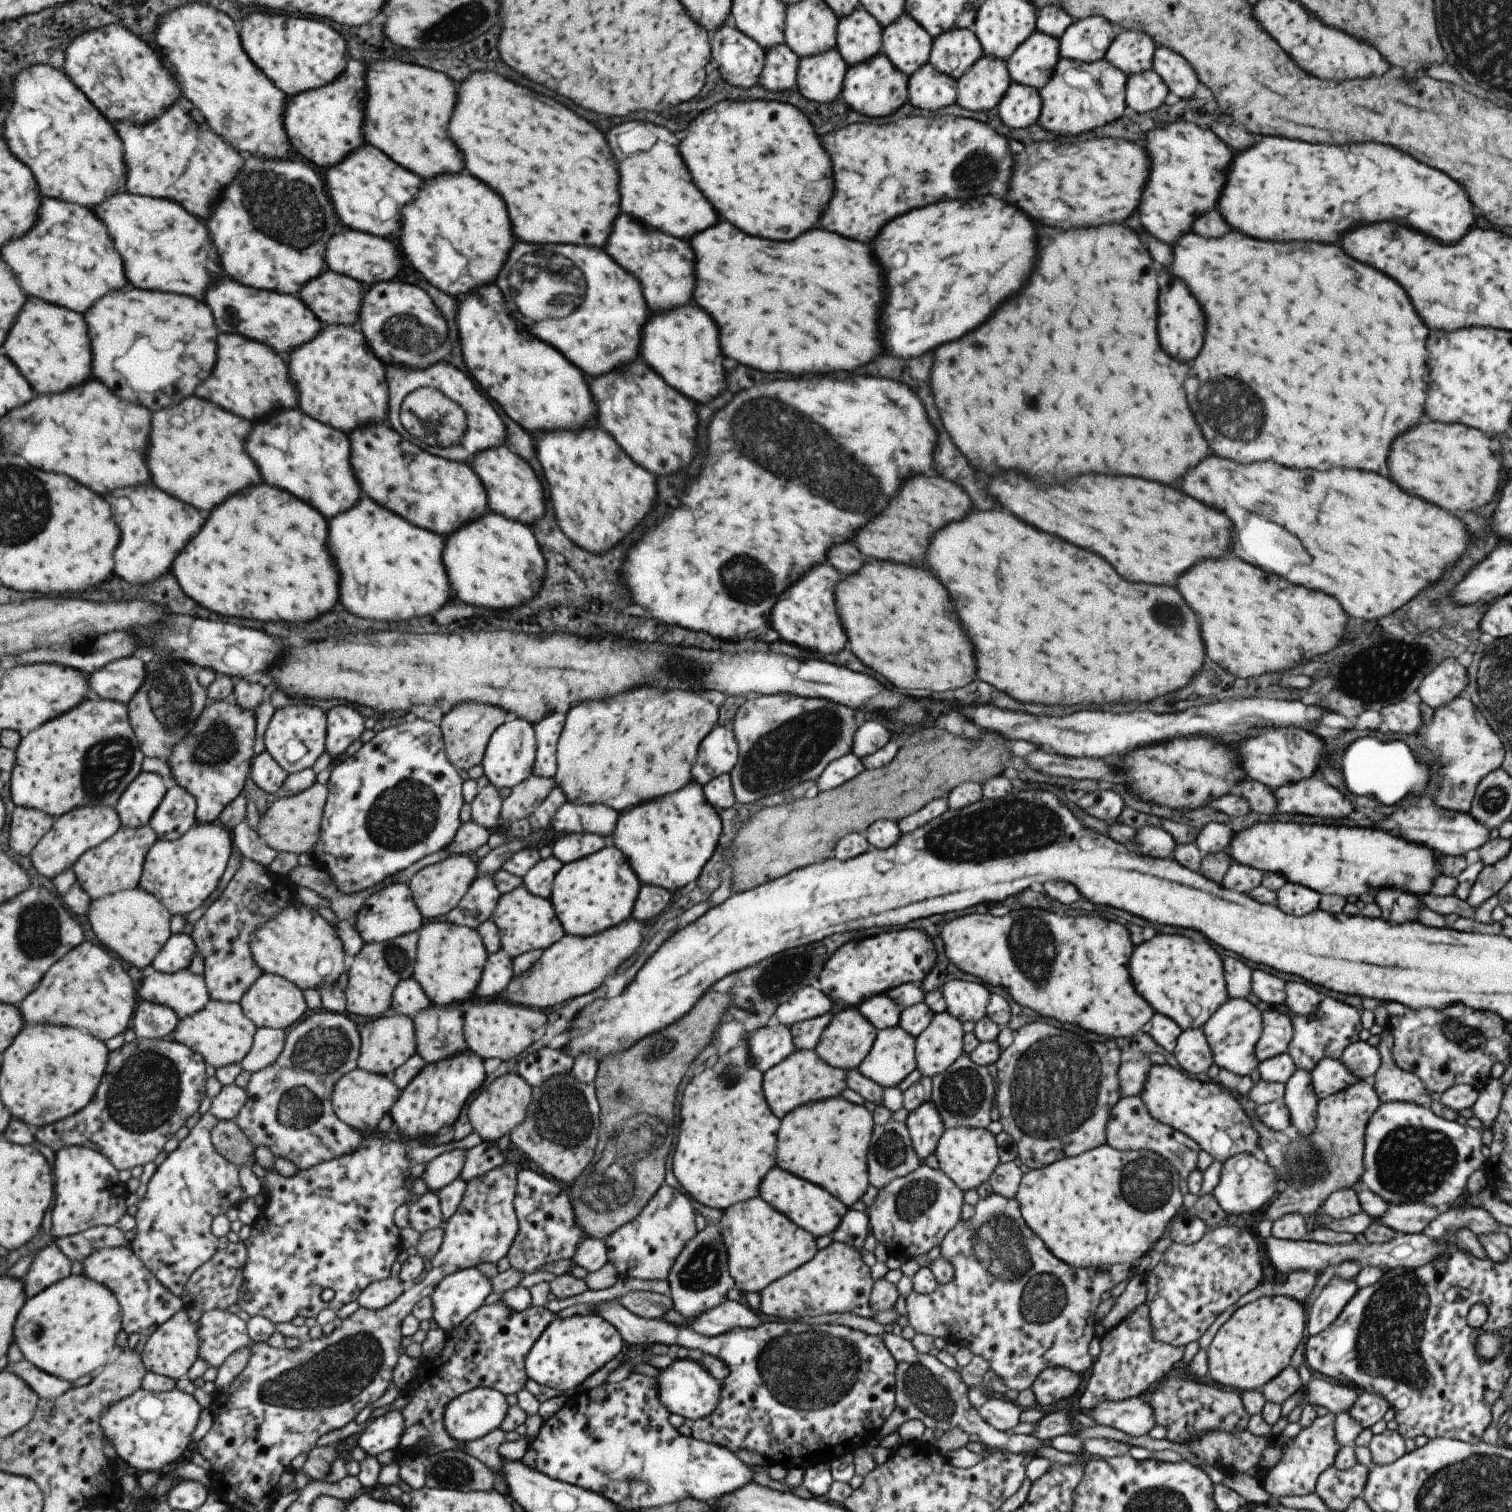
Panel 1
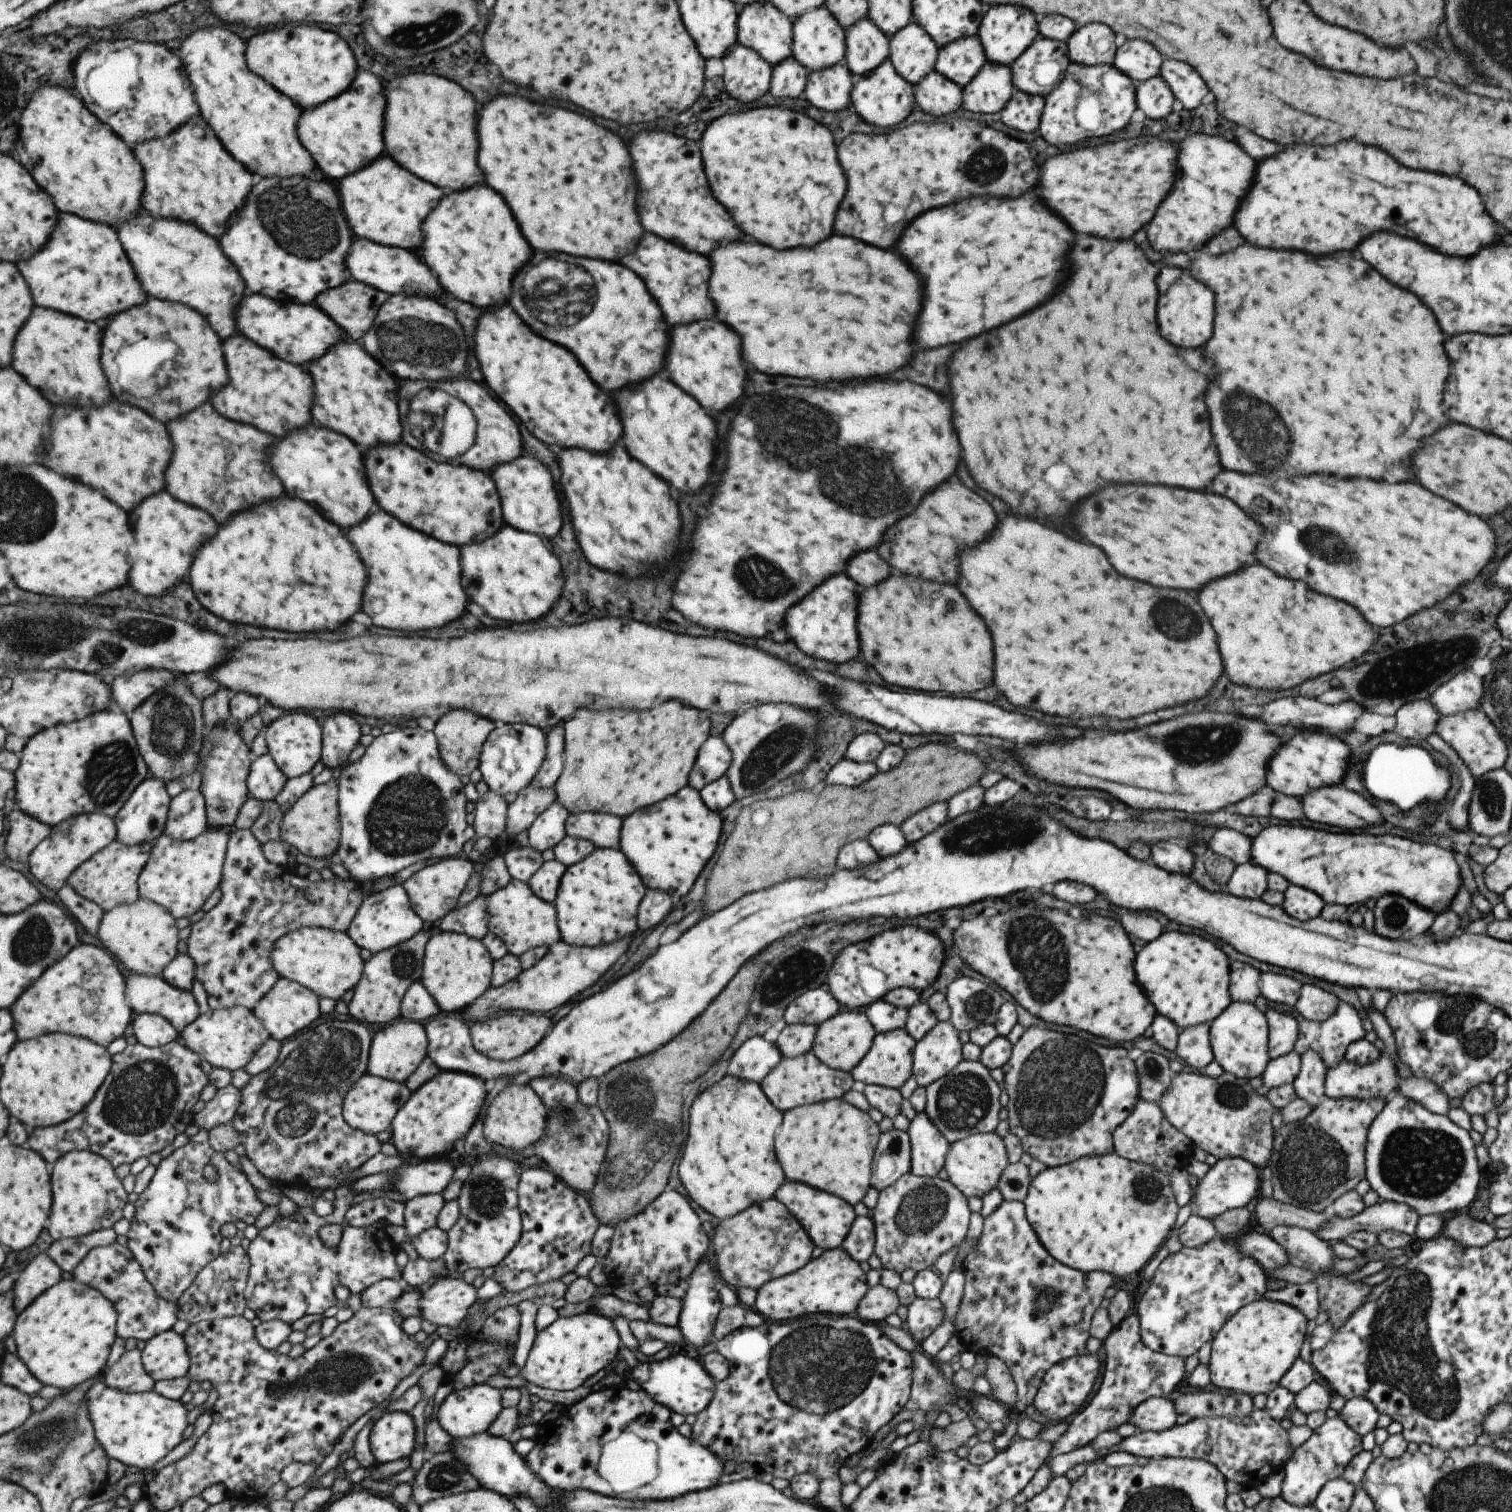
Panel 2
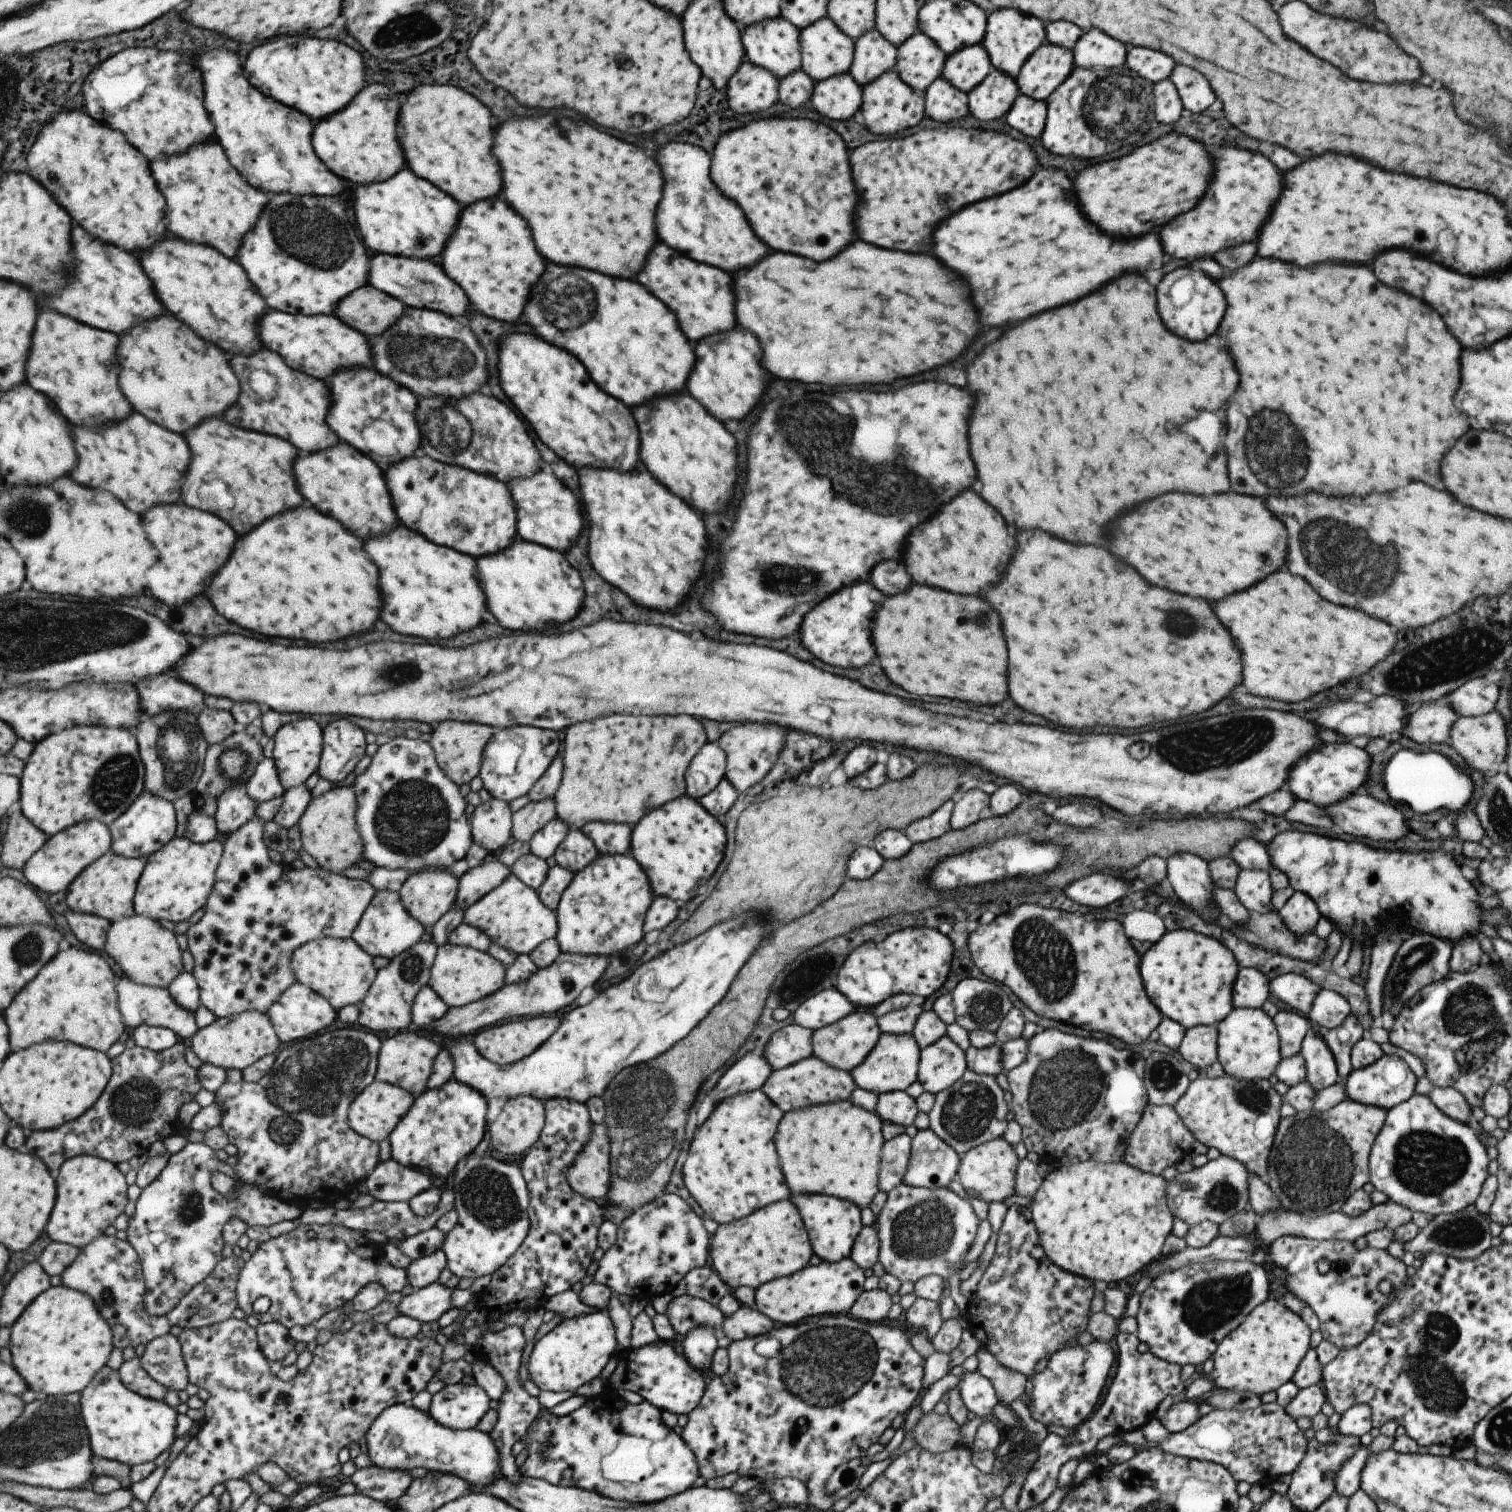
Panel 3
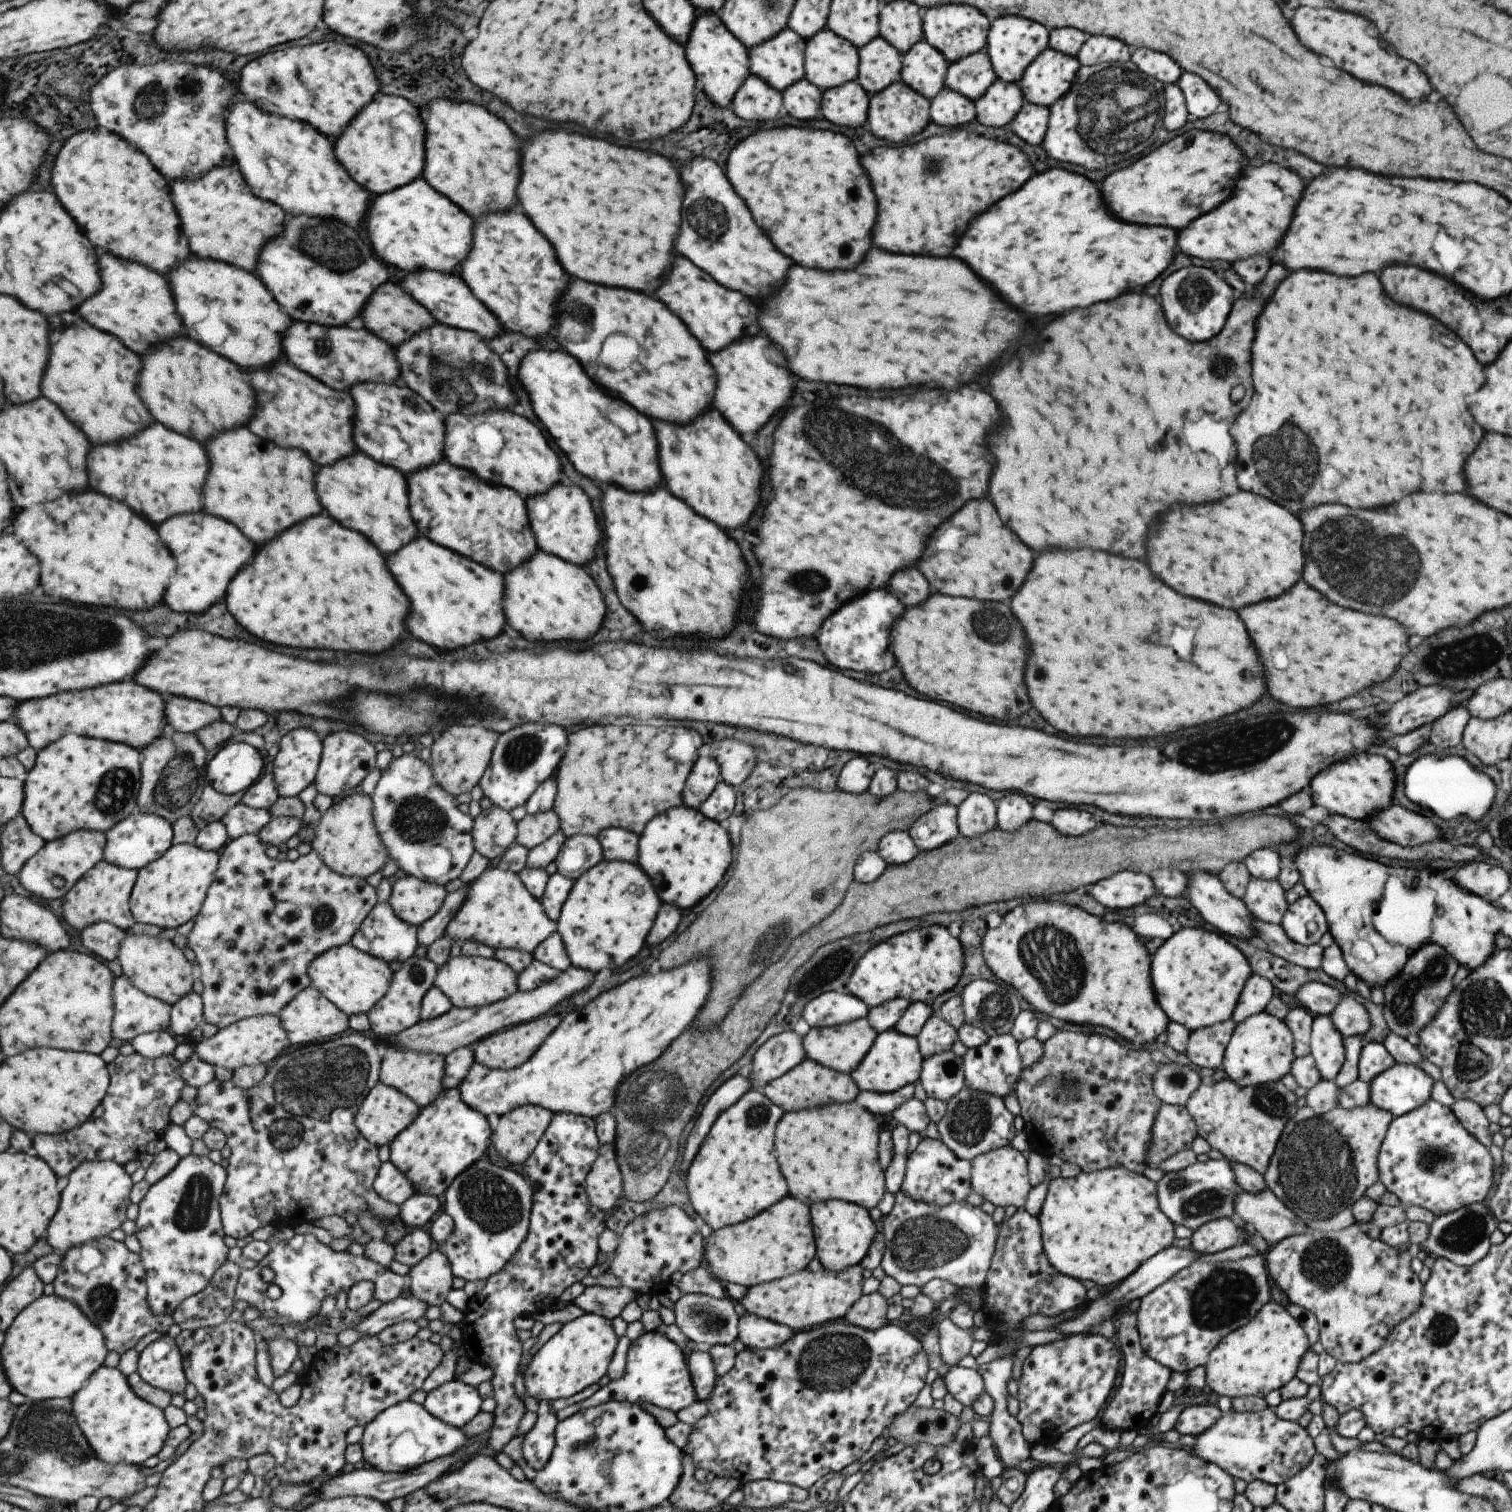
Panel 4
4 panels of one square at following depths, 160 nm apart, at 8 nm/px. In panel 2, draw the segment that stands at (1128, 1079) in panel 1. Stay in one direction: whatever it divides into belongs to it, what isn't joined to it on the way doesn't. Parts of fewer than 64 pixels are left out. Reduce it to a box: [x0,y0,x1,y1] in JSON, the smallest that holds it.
[1134,1052,1176,1103]

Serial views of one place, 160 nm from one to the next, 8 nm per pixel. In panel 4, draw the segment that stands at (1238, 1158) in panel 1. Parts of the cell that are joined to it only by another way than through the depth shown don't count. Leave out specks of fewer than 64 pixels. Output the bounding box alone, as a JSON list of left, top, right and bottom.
[1156,1160,1239,1231]

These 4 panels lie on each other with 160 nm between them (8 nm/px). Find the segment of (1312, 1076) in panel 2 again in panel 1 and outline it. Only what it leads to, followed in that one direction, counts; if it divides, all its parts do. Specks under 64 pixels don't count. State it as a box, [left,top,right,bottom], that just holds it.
[1281,1069,1318,1136]

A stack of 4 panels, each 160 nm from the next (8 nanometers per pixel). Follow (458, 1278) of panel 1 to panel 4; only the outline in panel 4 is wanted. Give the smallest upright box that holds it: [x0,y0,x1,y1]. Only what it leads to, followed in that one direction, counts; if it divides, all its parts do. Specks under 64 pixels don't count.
[356,1296,431,1336]

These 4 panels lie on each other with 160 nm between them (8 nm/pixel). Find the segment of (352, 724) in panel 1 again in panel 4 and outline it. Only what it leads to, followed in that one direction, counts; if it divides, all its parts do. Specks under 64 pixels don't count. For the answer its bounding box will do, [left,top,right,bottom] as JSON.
[314,732,377,799]

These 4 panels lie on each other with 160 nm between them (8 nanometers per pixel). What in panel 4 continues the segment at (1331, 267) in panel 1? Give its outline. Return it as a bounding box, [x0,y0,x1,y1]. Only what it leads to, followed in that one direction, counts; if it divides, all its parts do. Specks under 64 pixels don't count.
[1229,270,1483,514]

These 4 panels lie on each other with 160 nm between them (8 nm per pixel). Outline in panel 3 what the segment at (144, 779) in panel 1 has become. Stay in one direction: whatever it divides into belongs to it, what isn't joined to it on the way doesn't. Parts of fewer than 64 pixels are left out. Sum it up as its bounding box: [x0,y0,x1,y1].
[110,791,177,859]

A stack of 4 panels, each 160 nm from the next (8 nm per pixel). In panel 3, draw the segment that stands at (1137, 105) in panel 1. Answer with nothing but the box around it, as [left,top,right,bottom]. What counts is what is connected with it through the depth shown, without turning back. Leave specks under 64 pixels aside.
[1152,78,1182,124]

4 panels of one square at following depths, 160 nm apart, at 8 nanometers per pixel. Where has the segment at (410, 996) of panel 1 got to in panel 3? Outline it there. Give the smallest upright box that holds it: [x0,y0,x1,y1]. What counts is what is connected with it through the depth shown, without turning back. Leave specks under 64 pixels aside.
[413,984,450,1028]

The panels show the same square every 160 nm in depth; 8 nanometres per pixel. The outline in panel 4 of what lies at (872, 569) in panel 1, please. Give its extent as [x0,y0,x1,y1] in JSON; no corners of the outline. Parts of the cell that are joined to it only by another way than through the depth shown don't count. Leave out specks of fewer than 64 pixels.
[891,594,1031,722]

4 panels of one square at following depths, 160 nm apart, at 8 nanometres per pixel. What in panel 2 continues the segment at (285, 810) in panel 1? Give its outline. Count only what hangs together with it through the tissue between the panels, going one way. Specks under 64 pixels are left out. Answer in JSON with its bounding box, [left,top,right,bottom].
[283,779,341,858]

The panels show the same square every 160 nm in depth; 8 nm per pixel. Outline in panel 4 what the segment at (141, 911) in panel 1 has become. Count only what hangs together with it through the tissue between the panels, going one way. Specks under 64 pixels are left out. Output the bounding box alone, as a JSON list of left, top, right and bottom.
[117,933,197,1005]

